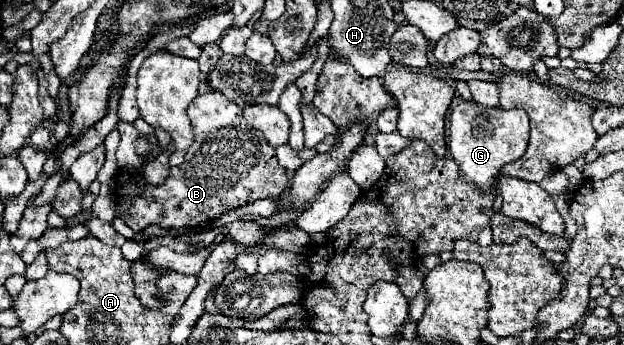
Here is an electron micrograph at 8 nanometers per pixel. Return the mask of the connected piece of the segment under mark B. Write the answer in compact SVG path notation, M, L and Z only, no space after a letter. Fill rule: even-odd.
M221 92L199 94L187 108L187 116L195 130L195 142L187 150L181 168L173 168L163 184L149 186L141 168L135 172L133 168L119 168L115 174L115 212L133 232L141 232L147 226L205 226L237 206L281 196L289 186L287 172L279 166L275 148L261 138L259 130L253 130L245 122L241 108Z

